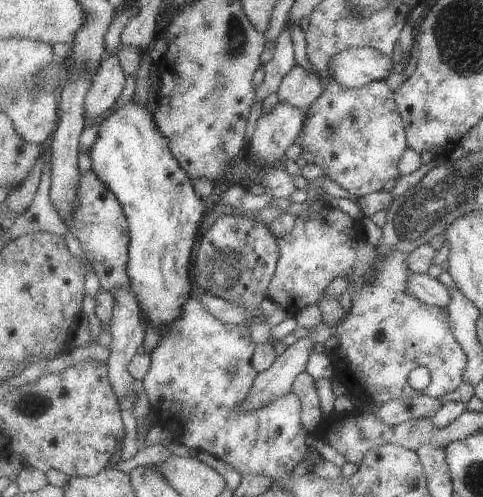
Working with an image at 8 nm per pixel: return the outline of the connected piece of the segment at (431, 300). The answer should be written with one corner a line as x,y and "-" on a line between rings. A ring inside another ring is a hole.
412,273
407,282
407,292
427,306
451,306
451,294
447,286
428,274

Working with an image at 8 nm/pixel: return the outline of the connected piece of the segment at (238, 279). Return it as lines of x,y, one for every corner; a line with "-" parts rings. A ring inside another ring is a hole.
221,214
201,237
198,247
195,253
195,261
190,264
189,270
192,282
197,289
233,302
245,310
255,310
263,304
263,299
269,298
268,290
277,271
280,252
279,246
277,246
277,238
267,228
267,224
257,223
255,220
249,220
245,217

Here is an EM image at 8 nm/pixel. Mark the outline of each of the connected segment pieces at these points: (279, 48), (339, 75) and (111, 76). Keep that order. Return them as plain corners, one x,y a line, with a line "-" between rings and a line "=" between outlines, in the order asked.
285,28
277,39
273,58
266,64
266,78
256,91
255,102
263,102
270,94
277,93
283,78
295,68
295,44
291,38
291,30
=
354,47
333,56
328,72
339,86
357,89
393,73
392,56
373,47
=
117,53
103,60
94,76
93,86
85,98
86,124
96,125
94,119
113,107
115,100
125,90
125,74
122,60

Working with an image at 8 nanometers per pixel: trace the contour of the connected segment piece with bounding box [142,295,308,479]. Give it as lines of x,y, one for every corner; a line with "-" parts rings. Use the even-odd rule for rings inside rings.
194,295
185,302
181,318
168,325
158,345
152,350
151,370
142,382
148,402
157,414
157,422
173,436
175,443
197,452
207,452
214,458
223,460
241,476
257,474
273,479
284,478
295,470
295,466
304,459
307,452
305,440
308,432
301,426
303,406
299,396
289,392
273,398
273,402
265,404
263,408
251,412
241,410
260,374
252,364
256,349
258,345
251,338
250,327
222,322
-
231,364
238,367
235,376
231,376
227,370

